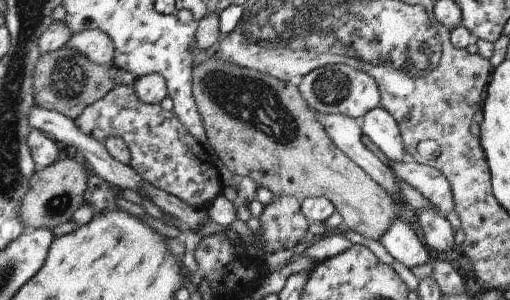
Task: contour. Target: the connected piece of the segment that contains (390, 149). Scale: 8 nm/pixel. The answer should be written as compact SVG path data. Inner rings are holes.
M384 108L370 110L360 118L363 134L385 154L390 162L406 162L410 160L408 152L404 150L402 134L399 126Z

